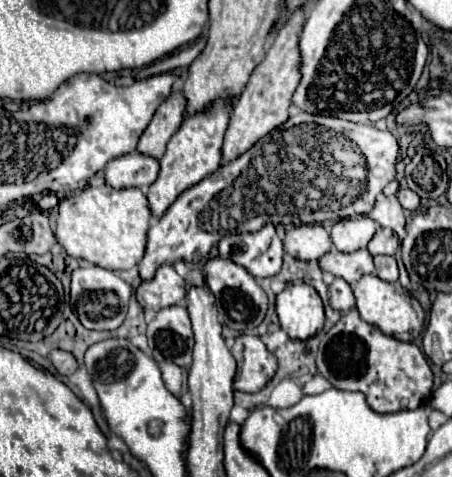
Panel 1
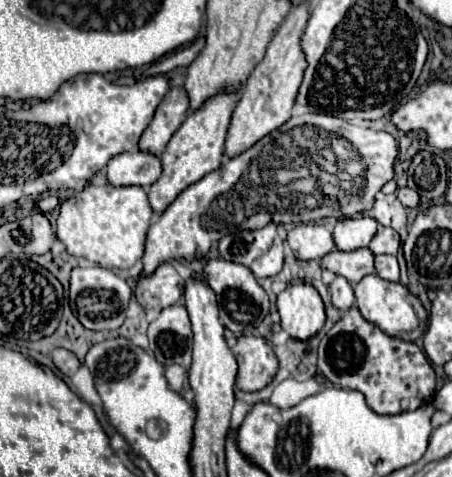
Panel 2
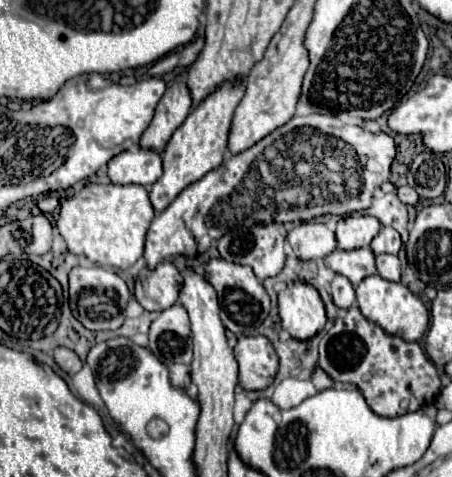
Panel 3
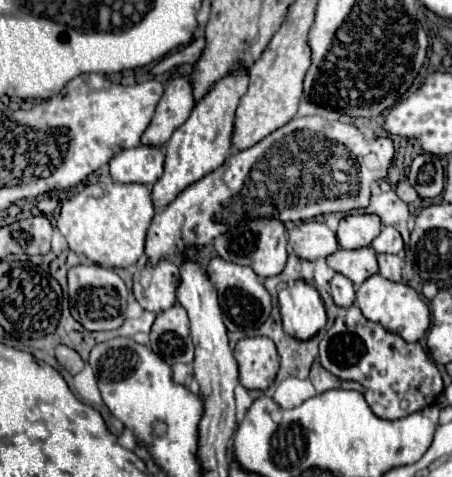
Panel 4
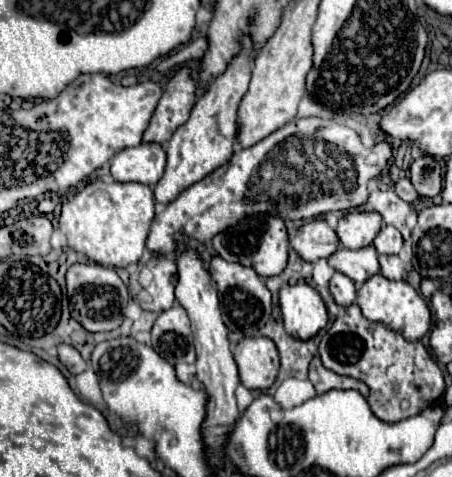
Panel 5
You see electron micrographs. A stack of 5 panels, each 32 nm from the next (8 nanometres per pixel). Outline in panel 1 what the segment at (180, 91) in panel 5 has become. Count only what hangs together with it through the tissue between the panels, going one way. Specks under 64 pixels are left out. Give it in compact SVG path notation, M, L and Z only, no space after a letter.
M172 92L172 96L164 104L160 104L152 122L142 132L142 138L138 140L136 150L146 154L146 156L152 156L152 158L160 160L164 150L166 150L168 140L176 134L176 130L182 124L184 112L186 112L184 96L180 92Z

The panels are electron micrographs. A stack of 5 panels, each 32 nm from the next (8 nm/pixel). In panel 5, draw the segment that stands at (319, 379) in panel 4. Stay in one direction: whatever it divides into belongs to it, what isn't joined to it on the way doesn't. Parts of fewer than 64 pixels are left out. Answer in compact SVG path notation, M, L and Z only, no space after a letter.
M316 356L316 360L312 360L310 364L310 374L308 374L310 382L314 384L316 392L318 394L324 394L328 390L346 390L346 388L356 388L360 394L368 396L368 386L366 384L360 384L360 380L352 380L352 378L346 378L346 376L336 376L334 372L328 372L328 368L324 368L320 364L320 356Z

